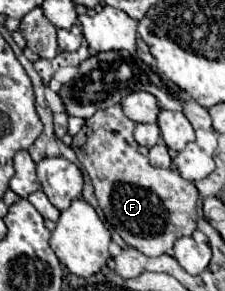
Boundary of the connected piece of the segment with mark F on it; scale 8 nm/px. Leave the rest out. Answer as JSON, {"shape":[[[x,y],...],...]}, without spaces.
{"shape":[[[113,105],[109,109],[97,111],[91,119],[85,121],[81,131],[73,137],[71,149],[75,151],[77,159],[81,161],[83,169],[87,171],[87,175],[91,179],[97,203],[103,209],[105,219],[113,225],[113,229],[121,235],[121,239],[129,247],[135,247],[141,253],[151,255],[151,257],[163,255],[163,253],[171,255],[173,243],[179,237],[191,235],[197,229],[199,193],[197,193],[195,183],[183,179],[177,169],[155,169],[155,167],[151,167],[147,157],[137,151],[137,143],[133,139],[133,129],[135,129],[135,123],[131,123],[131,119],[127,119],[123,115],[119,105]]]}

